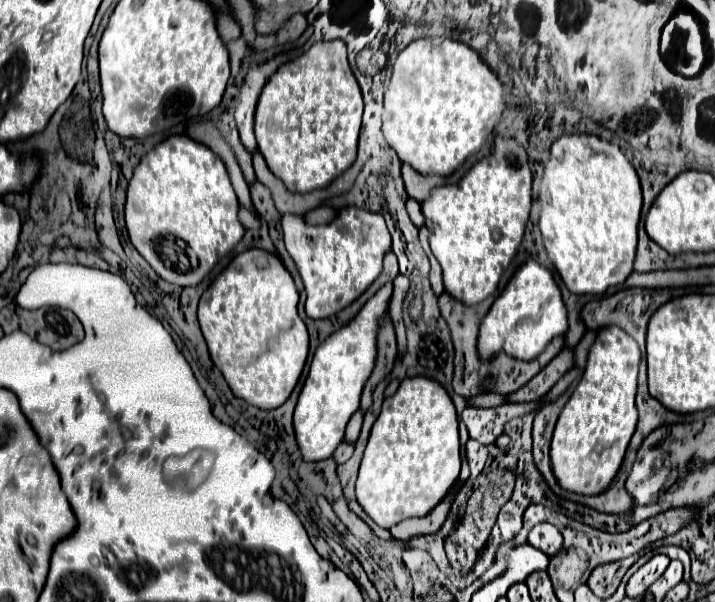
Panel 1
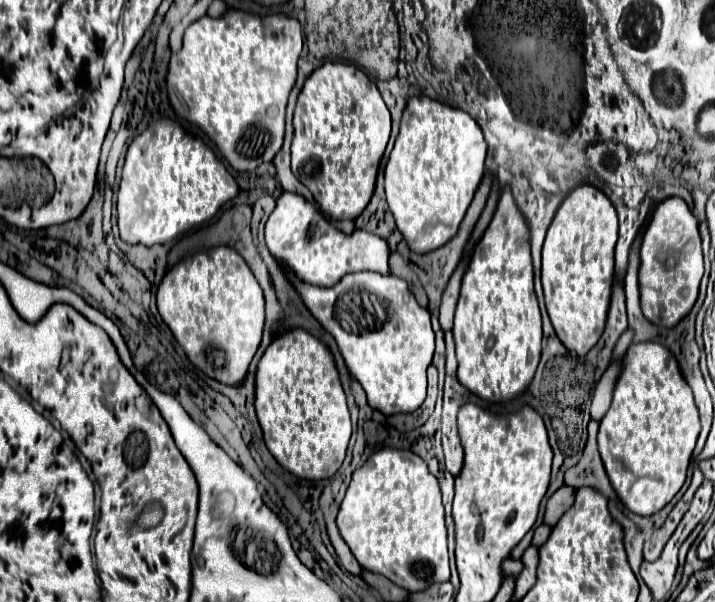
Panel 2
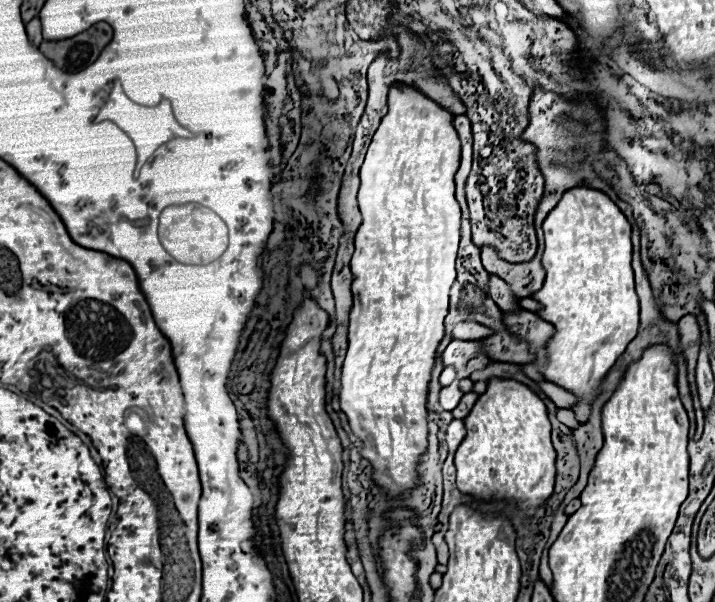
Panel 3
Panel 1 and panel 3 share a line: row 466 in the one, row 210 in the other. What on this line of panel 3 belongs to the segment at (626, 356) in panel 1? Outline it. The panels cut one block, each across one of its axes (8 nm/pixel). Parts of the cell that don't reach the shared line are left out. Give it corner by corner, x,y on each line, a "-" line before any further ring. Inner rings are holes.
572,188
564,192
556,208
546,216
544,224
546,248
542,254
542,266
546,268
544,286
530,298
534,298
542,308
536,312
542,320
550,322
556,332
546,342
546,364
540,368
548,382
578,396
578,404
572,406
576,420
588,422
590,406
600,394
600,382
614,366
618,356
626,350
638,332
638,296
634,292
634,272
632,272
632,242
630,242
630,222
618,210
618,206
592,188

